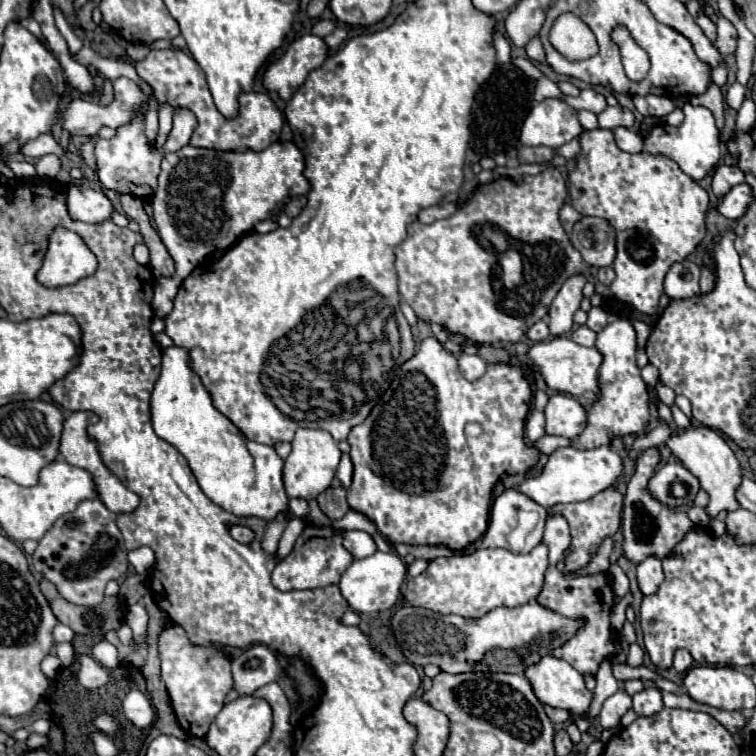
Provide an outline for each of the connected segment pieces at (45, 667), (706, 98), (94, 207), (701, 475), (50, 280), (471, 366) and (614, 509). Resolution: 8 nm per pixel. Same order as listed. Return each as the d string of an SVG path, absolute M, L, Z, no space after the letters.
M47 655L45 659L43 659L43 663L41 663L41 671L49 677L49 679L53 679L57 673L59 673L59 669L61 669L61 661L57 659L57 655Z
M715 83L709 85L709 89L703 93L703 95L691 95L689 97L689 103L691 105L701 105L701 107L707 107L715 119L717 119L717 128L720 130L720 141L722 140L721 129L723 128L723 95L721 95L721 89L717 87Z
M71 187L67 205L73 219L95 225L111 219L111 213L115 211L105 193L93 187Z
M689 427L689 429L685 429L683 435L671 437L667 441L667 445L673 451L673 455L701 481L701 487L709 493L711 501L707 505L707 511L713 517L719 515L721 511L735 511L741 507L735 493L743 481L743 469L741 469L735 453L731 451L731 447L725 443L725 439L721 435L717 435L709 427Z
M57 227L49 239L45 263L37 279L47 287L61 287L89 277L97 269L97 259L85 241L63 227Z
M463 353L459 357L459 369L461 369L461 373L463 373L465 379L477 381L485 373L487 363L479 355L467 355L467 353Z
M615 487L603 489L603 493L597 493L589 501L583 503L559 503L549 509L549 515L563 515L571 529L571 551L565 561L565 571L577 571L583 565L591 561L593 555L597 555L599 545L605 537L613 537L621 527L621 505L623 495Z

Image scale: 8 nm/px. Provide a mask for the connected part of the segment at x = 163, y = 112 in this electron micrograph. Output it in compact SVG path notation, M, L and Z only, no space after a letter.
M163 103L158 112L159 131L156 137L157 145L163 145L165 143L167 135L172 128L172 117L173 109L171 109L171 105Z

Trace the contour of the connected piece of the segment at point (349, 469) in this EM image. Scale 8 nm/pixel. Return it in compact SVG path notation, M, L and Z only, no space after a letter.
M343 455L341 463L337 467L337 479L341 481L343 487L349 487L351 485L351 475L353 475L353 463L351 463L349 455Z

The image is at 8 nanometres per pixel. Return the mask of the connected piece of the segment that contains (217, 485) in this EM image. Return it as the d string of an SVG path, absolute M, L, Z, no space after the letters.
M183 347L163 349L163 365L159 381L151 395L151 413L155 433L177 447L191 461L203 493L237 517L259 517L273 521L279 513L293 519L289 497L283 489L283 459L273 447L249 441L211 401L211 393L201 383L199 375L189 367L189 353Z

